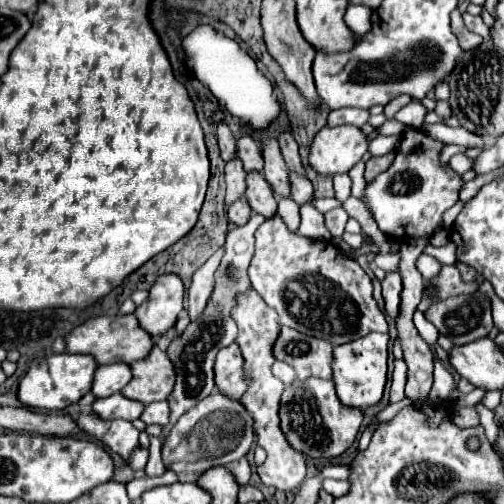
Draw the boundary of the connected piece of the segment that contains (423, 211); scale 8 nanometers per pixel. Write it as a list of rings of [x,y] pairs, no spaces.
[[[422,130],[404,132],[404,140],[396,150],[392,166],[366,186],[366,204],[372,210],[378,228],[386,236],[406,242],[412,238],[432,236],[442,230],[442,216],[458,202],[458,194],[464,186],[458,172],[448,164],[440,164],[440,152],[444,146],[444,142],[430,138]]]

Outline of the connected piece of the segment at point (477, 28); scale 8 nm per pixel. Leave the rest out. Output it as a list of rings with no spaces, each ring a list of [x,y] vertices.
[[[464,12],[464,14],[462,14],[462,18],[464,18],[464,24],[466,24],[466,28],[468,28],[468,30],[472,30],[472,32],[480,34],[482,38],[490,38],[490,28],[482,22],[482,18],[480,18],[480,16],[472,16],[472,14]]]

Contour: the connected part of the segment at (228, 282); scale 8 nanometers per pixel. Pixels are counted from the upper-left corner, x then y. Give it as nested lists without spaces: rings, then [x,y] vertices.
[[[253,213],[250,222],[242,228],[230,228],[228,236],[226,236],[226,244],[224,244],[224,256],[214,272],[214,288],[212,294],[208,298],[208,304],[202,312],[202,316],[198,320],[192,320],[186,330],[174,338],[166,350],[170,362],[174,364],[174,372],[176,372],[176,384],[174,384],[174,392],[170,392],[170,396],[166,398],[170,404],[170,424],[164,426],[164,434],[160,436],[164,440],[164,436],[170,432],[170,428],[174,426],[174,422],[188,410],[192,408],[198,400],[206,398],[212,394],[214,390],[214,358],[218,354],[218,350],[226,344],[232,344],[236,340],[236,328],[234,328],[234,320],[232,320],[232,310],[234,310],[234,300],[246,292],[246,288],[250,288],[250,278],[248,278],[248,266],[250,260],[254,256],[254,232],[256,228],[264,222],[264,217],[260,214]]]

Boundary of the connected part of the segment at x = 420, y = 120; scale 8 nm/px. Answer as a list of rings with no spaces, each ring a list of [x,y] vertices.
[[[414,100],[414,102],[406,104],[404,108],[400,108],[400,110],[396,112],[396,116],[394,116],[394,118],[396,118],[396,120],[400,120],[402,124],[406,124],[406,126],[420,128],[420,126],[424,124],[426,114],[428,114],[428,110],[426,110],[418,100]]]

